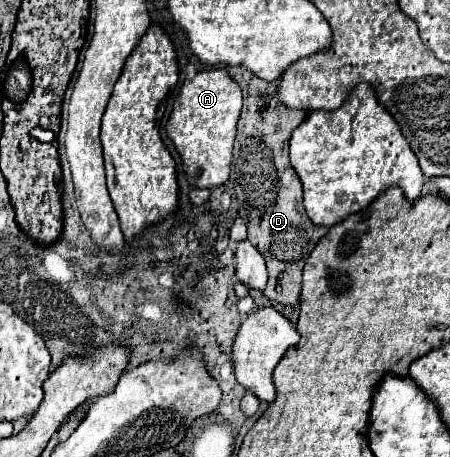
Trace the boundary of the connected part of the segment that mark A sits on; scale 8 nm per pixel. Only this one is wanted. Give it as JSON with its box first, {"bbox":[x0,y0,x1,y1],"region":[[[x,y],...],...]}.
{"bbox":[165,68,241,188],"region":[[[223,68],[197,72],[191,82],[183,84],[165,130],[183,160],[183,170],[191,186],[213,188],[223,186],[229,180],[239,114],[241,90]]]}

